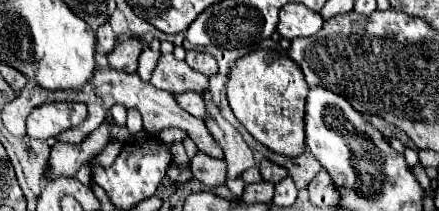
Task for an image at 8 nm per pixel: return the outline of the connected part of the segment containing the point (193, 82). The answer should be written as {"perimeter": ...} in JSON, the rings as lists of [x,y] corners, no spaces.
{"perimeter":[[[161,54],[157,68],[149,80],[155,88],[167,90],[171,94],[179,92],[203,92],[207,88],[207,76],[189,68],[187,62],[179,62],[173,54]]]}

